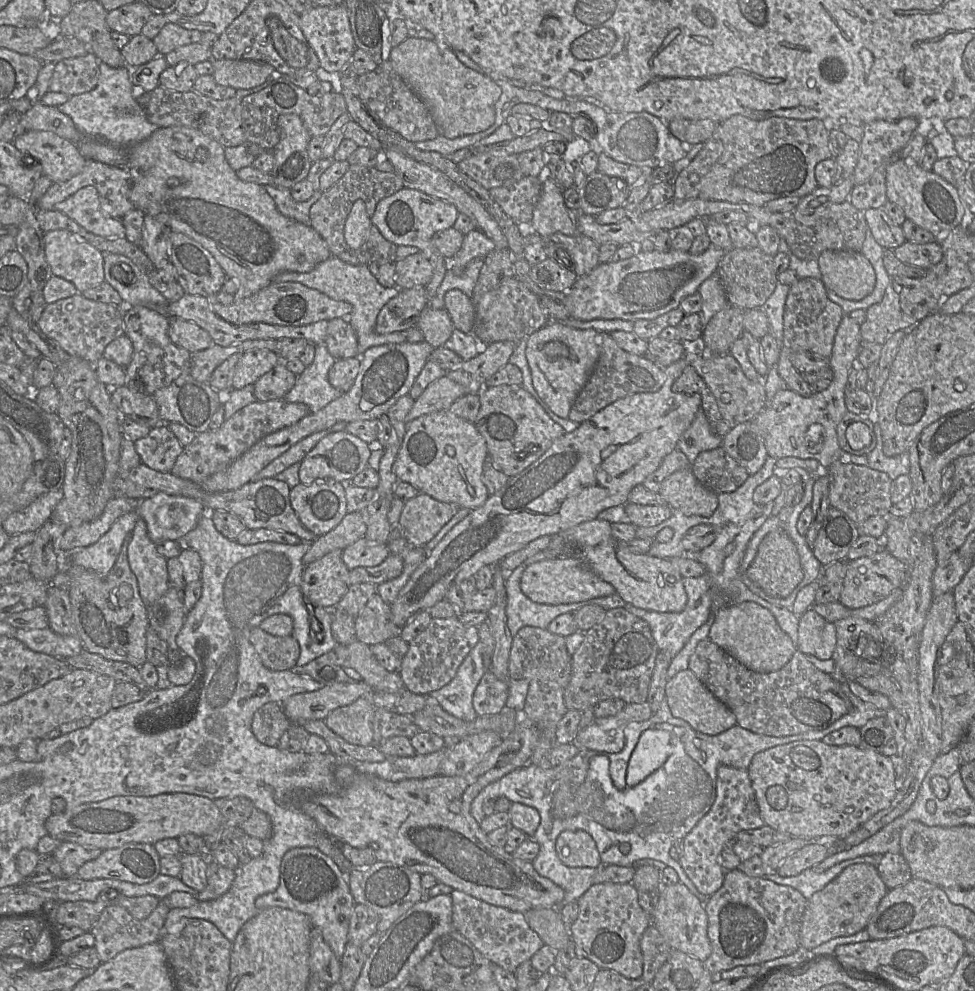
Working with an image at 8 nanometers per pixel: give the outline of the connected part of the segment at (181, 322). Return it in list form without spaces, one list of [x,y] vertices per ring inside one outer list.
[[[179,317],[170,318],[169,335],[174,344],[191,354],[205,350],[214,344],[207,331]]]

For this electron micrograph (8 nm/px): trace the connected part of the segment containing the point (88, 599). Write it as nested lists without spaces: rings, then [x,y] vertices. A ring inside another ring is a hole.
[[[131,533],[122,544],[119,556],[106,576],[100,576],[92,570],[67,563],[67,572],[71,577],[68,590],[74,625],[84,649],[105,659],[126,662],[140,668],[146,661],[146,633],[149,627],[147,606],[143,602],[137,578],[131,571],[128,561],[128,547]],[[127,584],[133,590],[133,598],[124,608],[114,607],[110,601],[112,591]]]

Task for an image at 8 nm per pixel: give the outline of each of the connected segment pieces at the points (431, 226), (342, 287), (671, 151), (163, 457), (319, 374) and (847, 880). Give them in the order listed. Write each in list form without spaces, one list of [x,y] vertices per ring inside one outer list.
[[[403,187],[395,194],[382,199],[376,206],[372,223],[377,226],[385,239],[396,246],[415,246],[433,267],[433,276],[425,286],[428,299],[436,296],[450,262],[445,259],[433,243],[435,233],[454,226],[459,212],[457,208],[436,197],[419,190]]]
[[[331,255],[330,258],[317,265],[310,272],[299,273],[283,271],[278,273],[273,278],[272,283],[280,282],[298,282],[309,288],[315,289],[334,300],[345,301],[352,304],[353,310],[346,319],[357,334],[359,357],[361,357],[369,348],[374,346],[407,342],[407,332],[405,330],[382,335],[375,331],[379,312],[390,299],[399,294],[400,289],[397,286],[382,286],[371,273],[367,265],[351,265],[343,262],[338,257]]]
[[[585,97],[584,101],[590,103],[569,102],[569,108],[565,108],[566,113],[572,117],[579,115],[590,117],[597,127],[596,140],[601,147],[601,152],[615,161],[642,169],[655,169],[673,164],[686,156],[688,147],[674,137],[667,123],[658,117],[647,112],[610,112],[598,106],[593,98]]]
[[[163,422],[152,428],[146,437],[134,442],[134,447],[143,464],[165,473],[171,472],[184,448]]]
[[[317,344],[315,348],[313,363],[298,375],[295,385],[284,397],[288,402],[306,404],[311,413],[323,409],[344,393],[328,381],[329,370],[336,359],[328,352],[325,344]]]
[[[866,863],[848,866],[807,901],[802,917],[800,946],[811,950],[836,937],[851,936],[864,930],[887,891],[875,866]]]

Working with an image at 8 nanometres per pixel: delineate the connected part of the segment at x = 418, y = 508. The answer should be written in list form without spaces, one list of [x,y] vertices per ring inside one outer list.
[[[420,492],[405,501],[398,528],[410,543],[424,547],[459,509]]]

